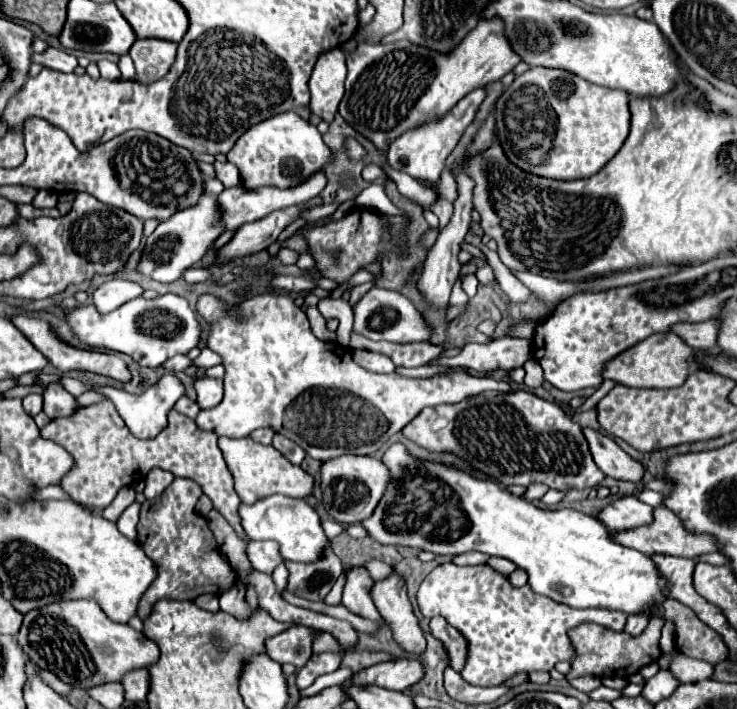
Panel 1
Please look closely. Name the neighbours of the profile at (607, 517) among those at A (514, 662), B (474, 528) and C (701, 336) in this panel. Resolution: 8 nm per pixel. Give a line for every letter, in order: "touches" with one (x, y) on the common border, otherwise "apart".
A: apart
B: touches (601, 523)
C: apart

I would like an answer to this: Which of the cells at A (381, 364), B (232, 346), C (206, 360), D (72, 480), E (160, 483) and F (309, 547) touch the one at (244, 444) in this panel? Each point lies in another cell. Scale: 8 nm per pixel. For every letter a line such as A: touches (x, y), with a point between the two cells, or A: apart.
A: apart
B: touches (234, 438)
C: apart
D: touches (228, 470)
E: apart
F: touches (272, 494)

